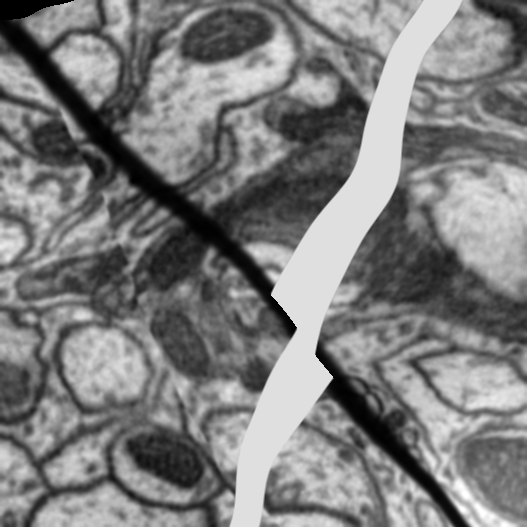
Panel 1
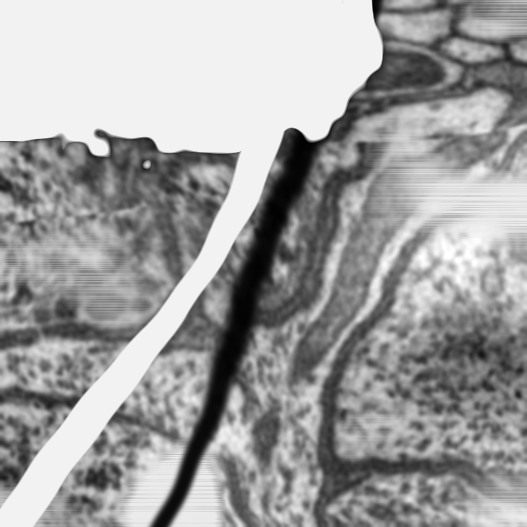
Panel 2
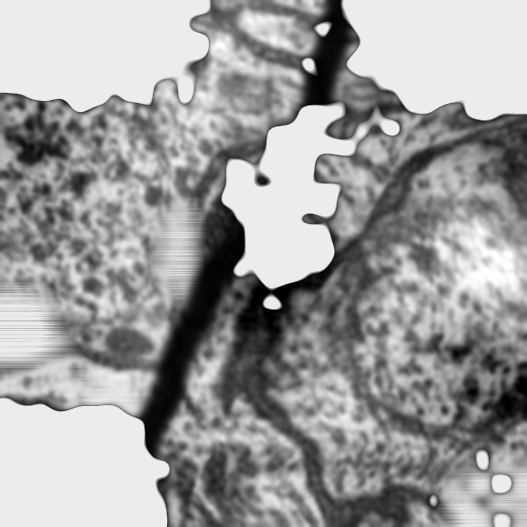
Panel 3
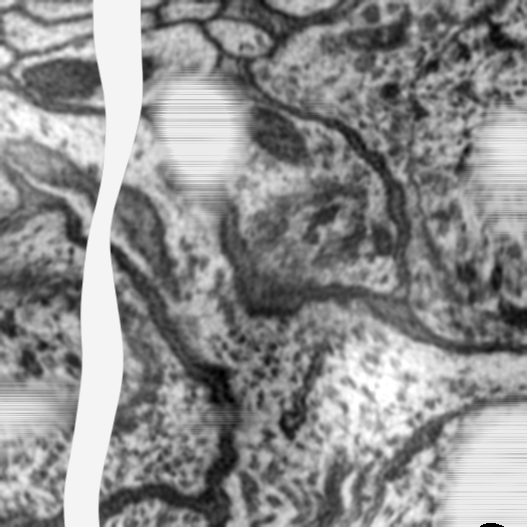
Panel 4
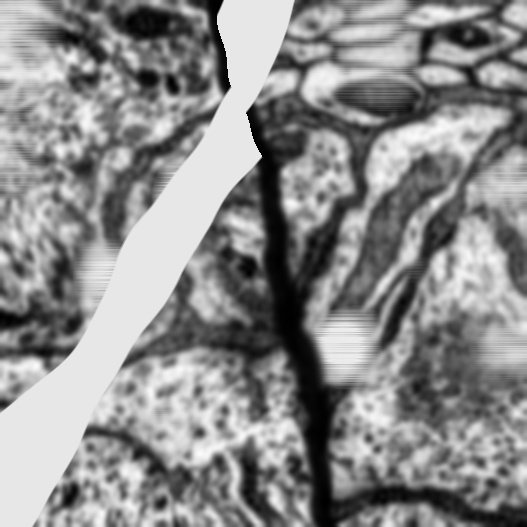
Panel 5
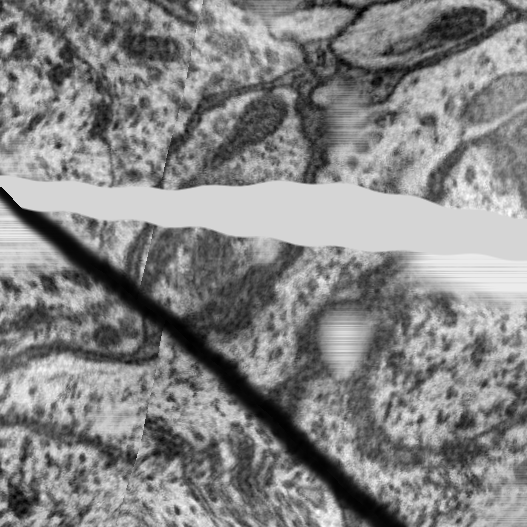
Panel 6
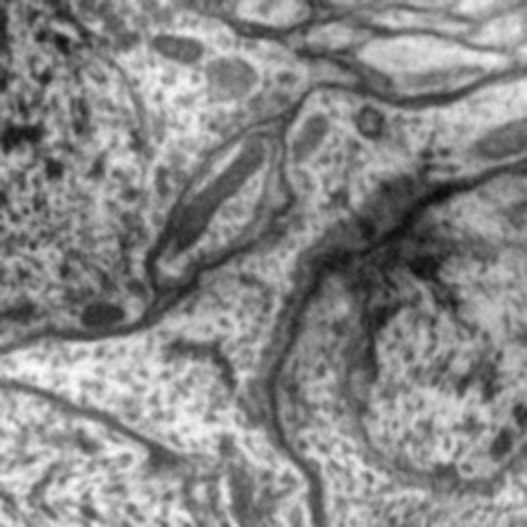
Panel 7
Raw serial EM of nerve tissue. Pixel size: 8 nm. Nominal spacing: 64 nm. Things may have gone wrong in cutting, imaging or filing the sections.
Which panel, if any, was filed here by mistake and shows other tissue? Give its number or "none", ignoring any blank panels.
1

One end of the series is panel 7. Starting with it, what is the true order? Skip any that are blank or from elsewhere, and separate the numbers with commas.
7, 3, 6, 4, 5, 2

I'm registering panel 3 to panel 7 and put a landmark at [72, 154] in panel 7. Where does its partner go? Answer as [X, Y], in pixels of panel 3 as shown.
[95, 165]

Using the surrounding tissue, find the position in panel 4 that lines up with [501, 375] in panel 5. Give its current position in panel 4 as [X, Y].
[1, 344]

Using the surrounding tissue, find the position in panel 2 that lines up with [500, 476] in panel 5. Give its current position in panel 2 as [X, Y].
[518, 460]

